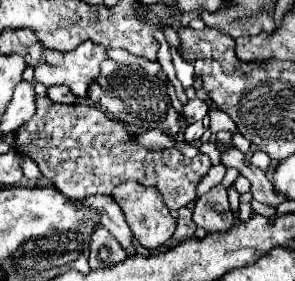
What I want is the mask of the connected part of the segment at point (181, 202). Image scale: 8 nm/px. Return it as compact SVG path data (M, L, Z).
M38 96L36 100L34 118L16 130L16 150L32 158L40 166L42 176L52 180L64 196L86 198L92 194L112 194L116 184L136 180L156 186L170 210L178 210L196 198L196 184L210 168L206 154L186 158L176 148L146 150L134 142L122 122L100 112L96 106L56 104L48 96Z

